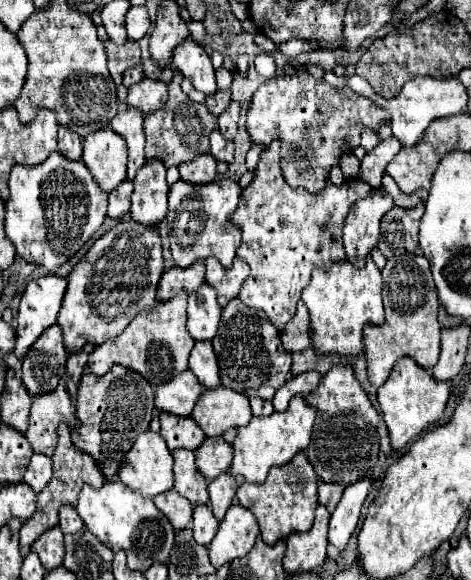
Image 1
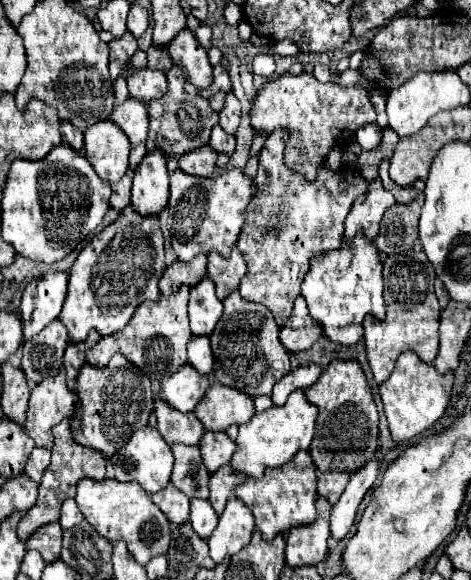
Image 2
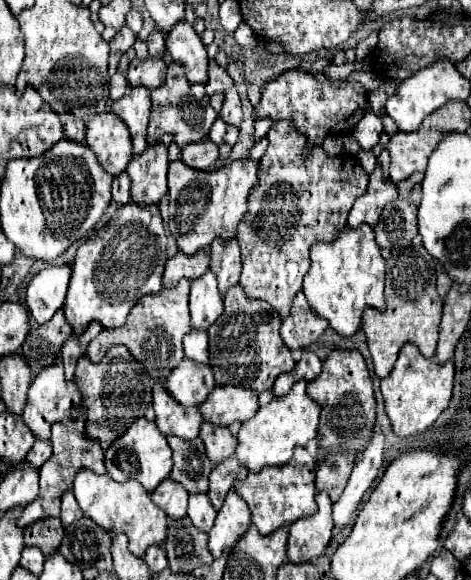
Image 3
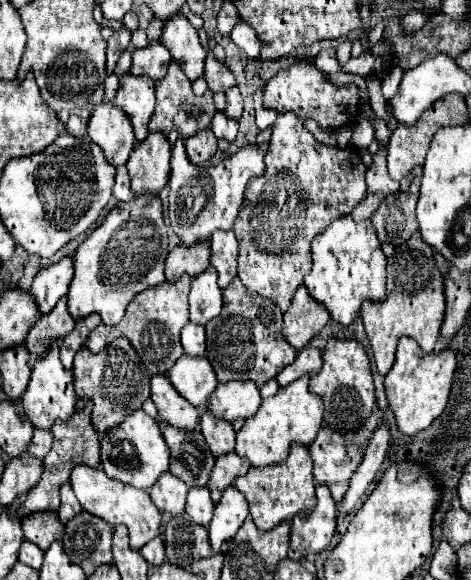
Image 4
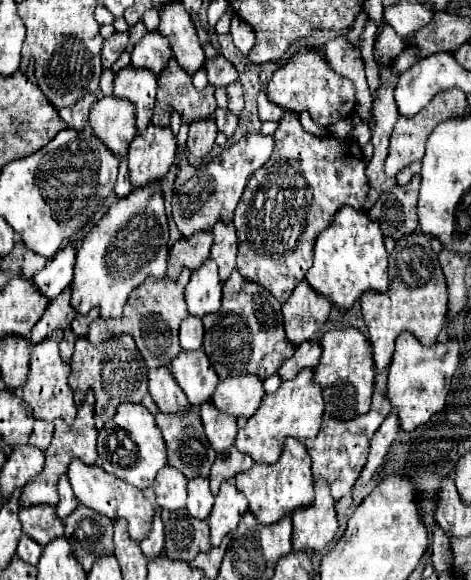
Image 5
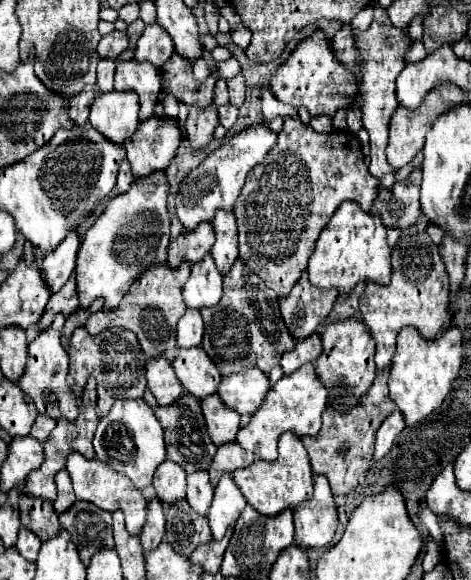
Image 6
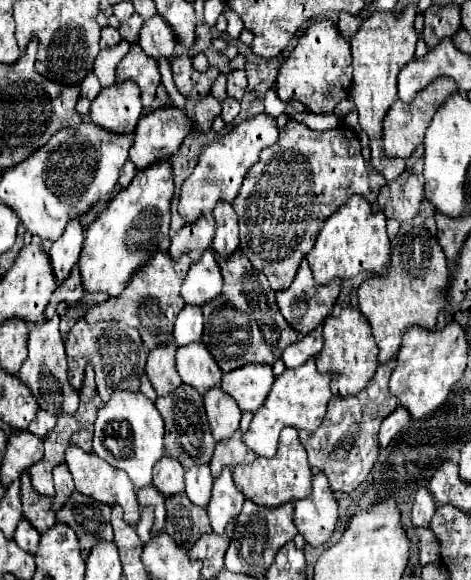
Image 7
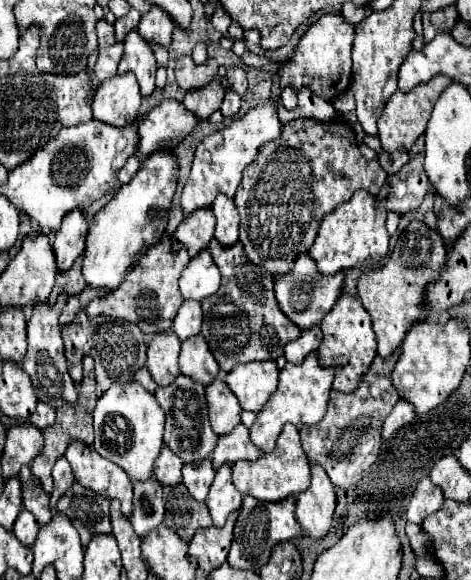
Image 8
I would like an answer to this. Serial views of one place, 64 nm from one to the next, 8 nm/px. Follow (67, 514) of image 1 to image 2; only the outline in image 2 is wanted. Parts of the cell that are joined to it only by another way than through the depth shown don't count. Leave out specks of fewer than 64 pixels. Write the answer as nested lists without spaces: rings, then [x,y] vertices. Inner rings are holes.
[[[72,498],[64,500],[62,512],[60,512],[60,526],[62,526],[62,530],[68,530],[68,528],[80,524],[82,520],[84,520],[84,516],[80,516],[80,510],[76,508],[76,502]]]

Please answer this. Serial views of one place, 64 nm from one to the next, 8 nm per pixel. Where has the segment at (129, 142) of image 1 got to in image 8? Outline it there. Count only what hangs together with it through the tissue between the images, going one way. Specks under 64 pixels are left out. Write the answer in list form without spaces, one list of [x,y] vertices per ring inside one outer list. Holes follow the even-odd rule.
[[[132,30],[124,42],[124,56],[120,60],[118,74],[132,72],[138,78],[142,96],[148,98],[154,92],[156,70],[158,70],[158,64],[152,54],[152,48],[148,48],[148,44],[144,44],[144,40],[140,40],[140,34],[136,30]]]

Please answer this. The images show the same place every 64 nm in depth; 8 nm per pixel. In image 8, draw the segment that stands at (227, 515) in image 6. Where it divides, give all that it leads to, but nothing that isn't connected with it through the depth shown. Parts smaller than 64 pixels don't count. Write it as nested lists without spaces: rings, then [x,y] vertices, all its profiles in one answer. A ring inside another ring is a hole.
[[[224,466],[224,468],[220,468],[220,472],[216,472],[206,506],[210,510],[210,516],[212,516],[216,528],[222,528],[226,524],[228,514],[242,506],[242,494],[232,484],[230,466]]]

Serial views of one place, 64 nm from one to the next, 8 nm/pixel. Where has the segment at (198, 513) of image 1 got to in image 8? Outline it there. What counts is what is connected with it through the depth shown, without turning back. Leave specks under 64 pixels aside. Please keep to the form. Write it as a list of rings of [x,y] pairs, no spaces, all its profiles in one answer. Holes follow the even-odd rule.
[[[204,460],[200,466],[196,464],[186,464],[182,468],[184,474],[184,486],[188,488],[190,496],[198,502],[204,502],[210,490],[210,484],[214,480],[214,472],[212,472],[212,460]]]

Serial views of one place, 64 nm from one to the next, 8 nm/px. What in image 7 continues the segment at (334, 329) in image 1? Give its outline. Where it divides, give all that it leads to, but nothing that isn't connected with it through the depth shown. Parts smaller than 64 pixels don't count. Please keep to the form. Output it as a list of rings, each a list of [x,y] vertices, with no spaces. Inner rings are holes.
[[[352,196],[352,200],[342,204],[324,222],[324,228],[306,260],[316,284],[328,284],[334,278],[350,280],[366,270],[378,276],[388,276],[390,240],[386,234],[386,216],[382,212],[372,212],[370,204],[362,196]]]

